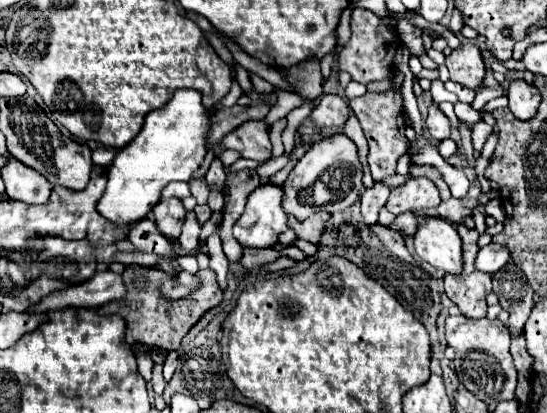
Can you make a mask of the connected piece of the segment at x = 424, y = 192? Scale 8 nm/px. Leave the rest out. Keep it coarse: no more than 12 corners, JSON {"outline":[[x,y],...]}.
{"outline":[[408,179],[388,197],[394,215],[440,205],[430,179]]}

